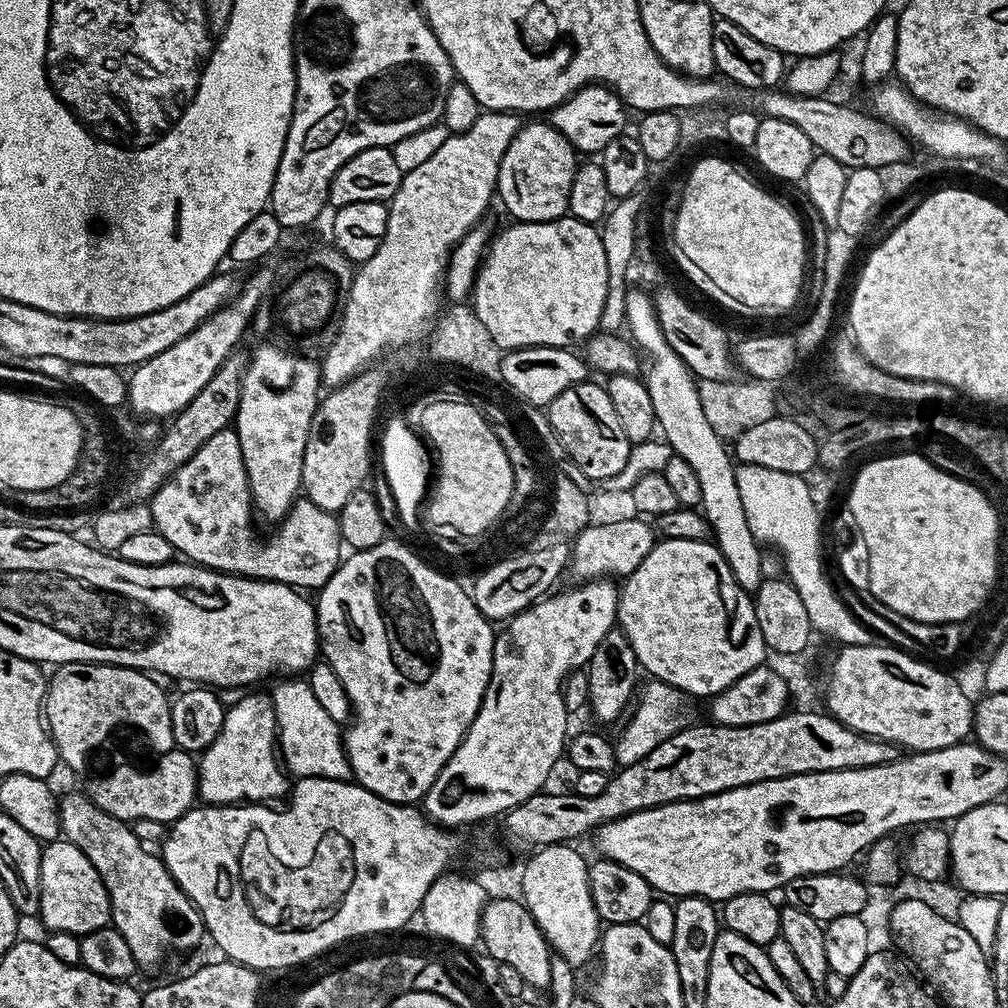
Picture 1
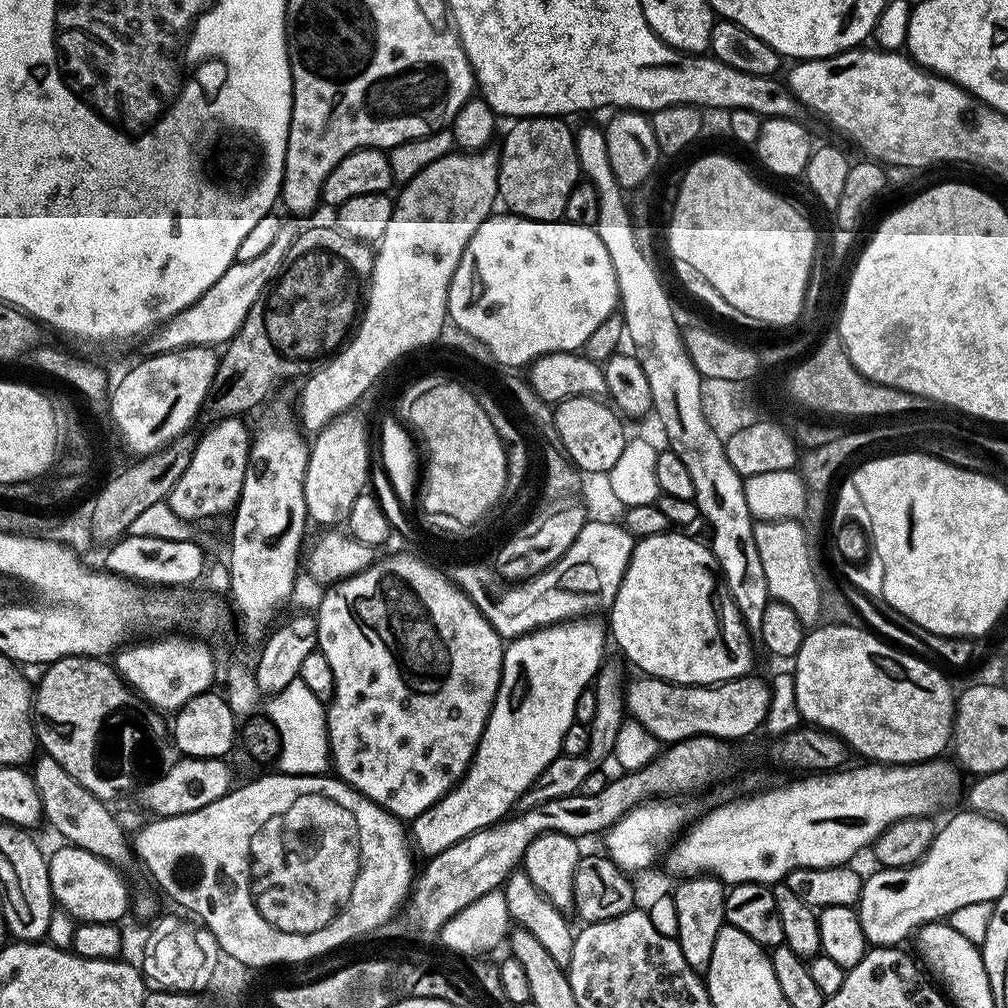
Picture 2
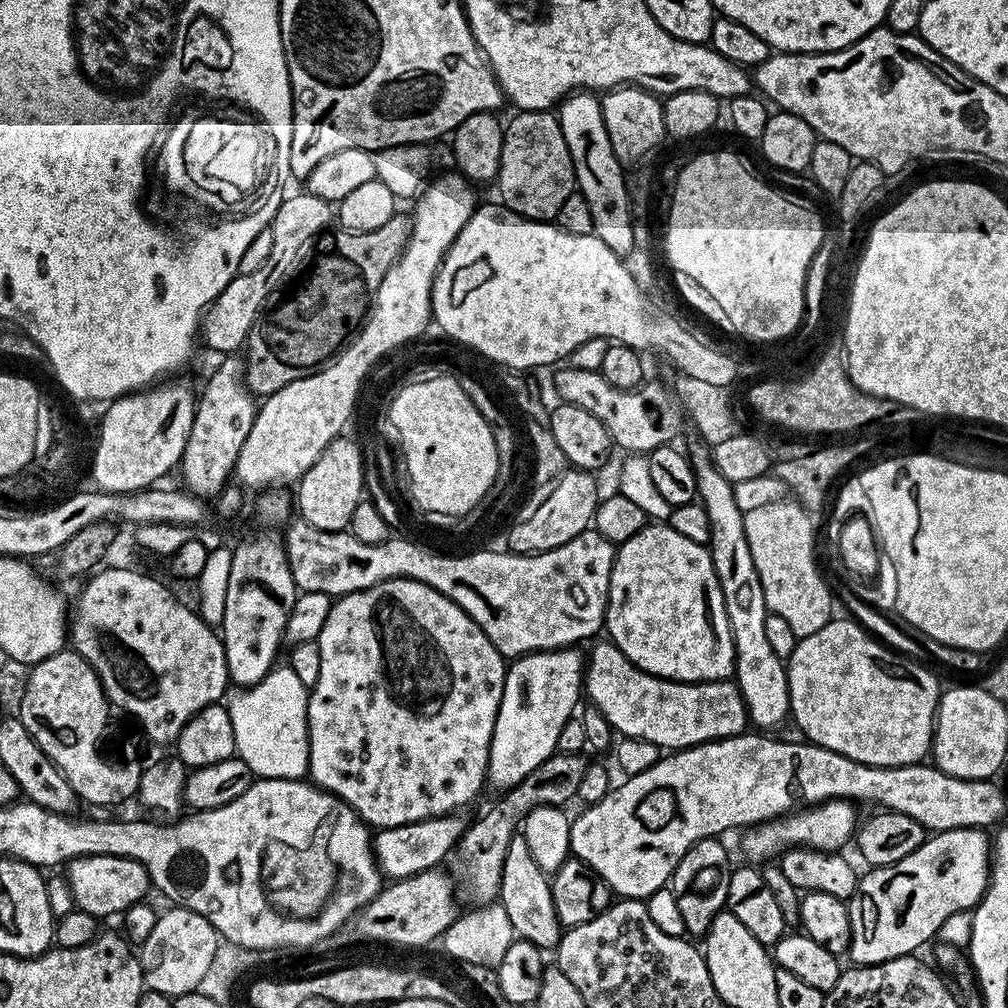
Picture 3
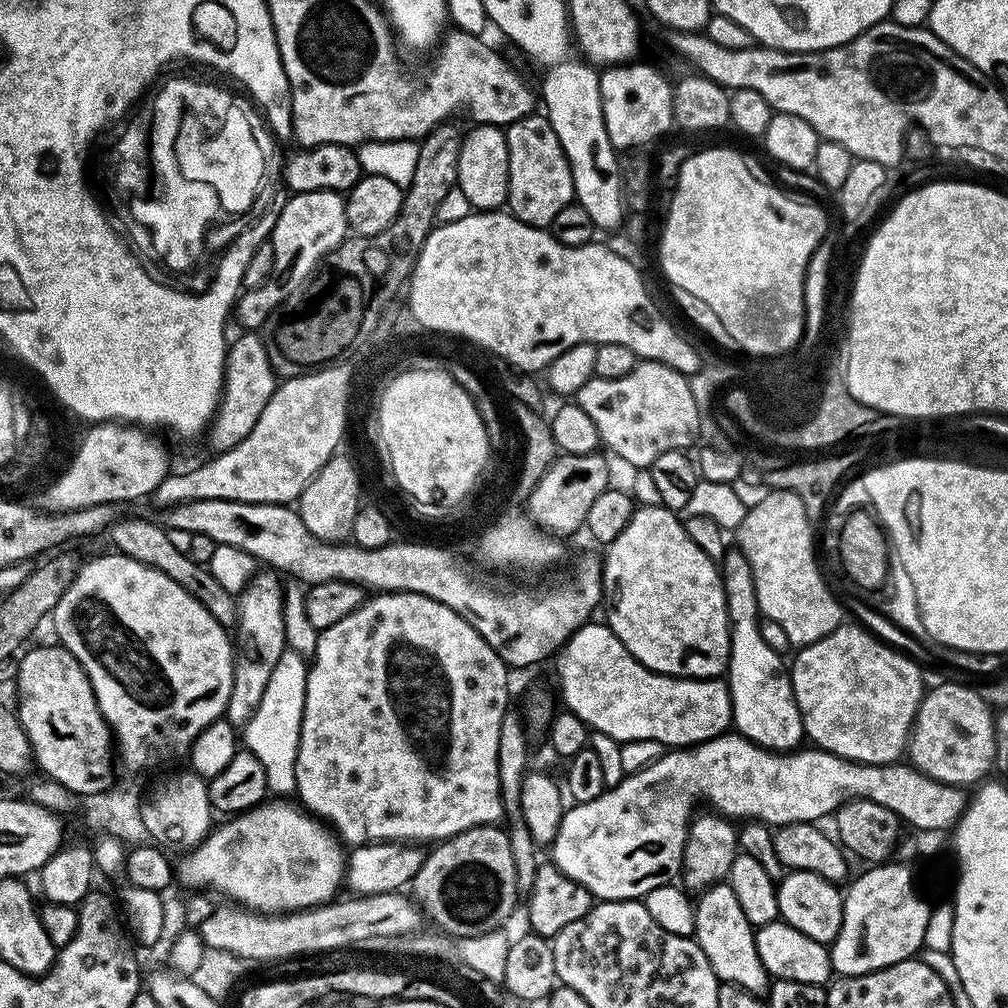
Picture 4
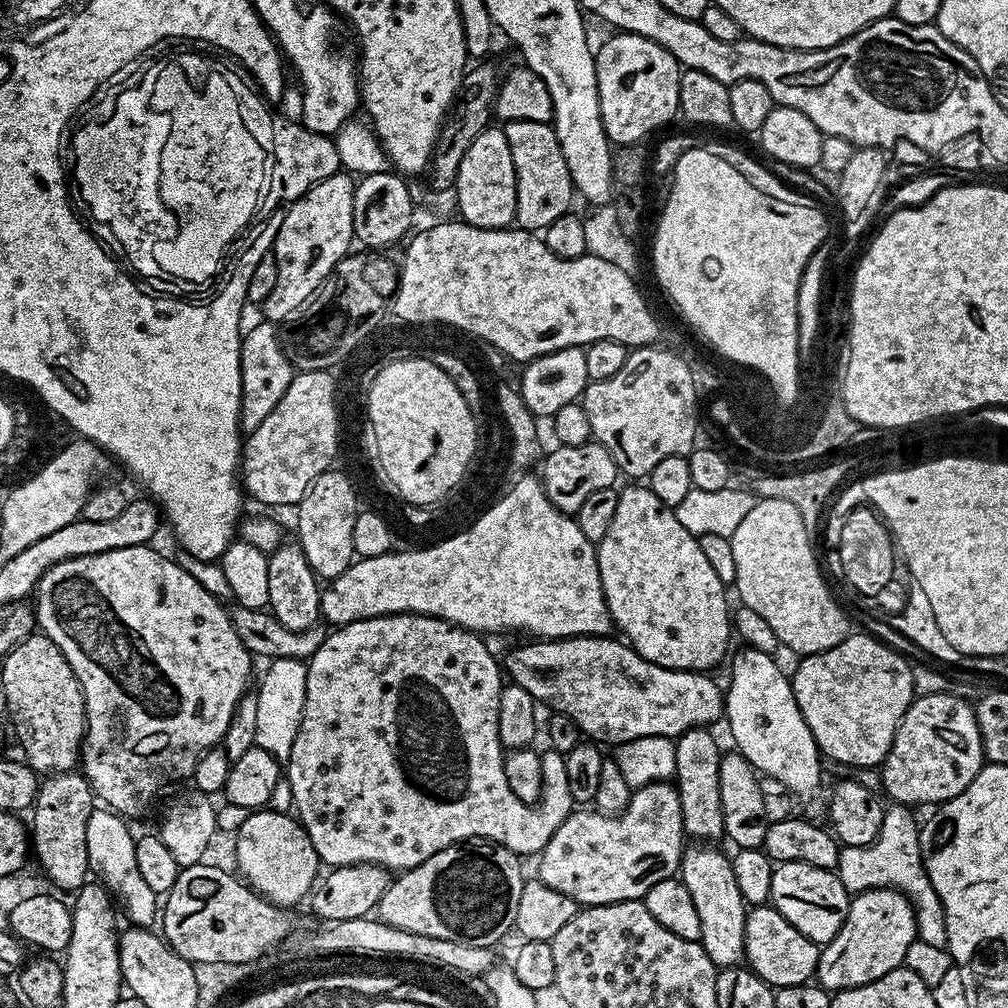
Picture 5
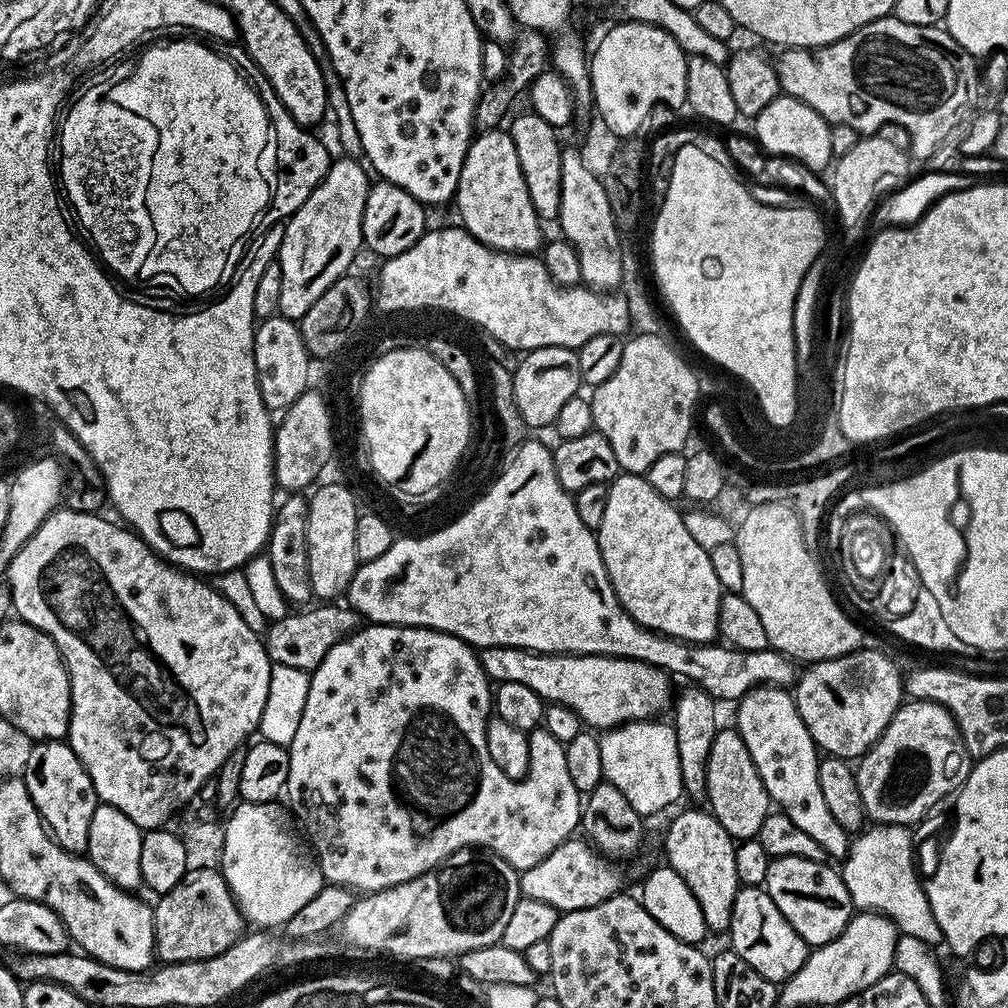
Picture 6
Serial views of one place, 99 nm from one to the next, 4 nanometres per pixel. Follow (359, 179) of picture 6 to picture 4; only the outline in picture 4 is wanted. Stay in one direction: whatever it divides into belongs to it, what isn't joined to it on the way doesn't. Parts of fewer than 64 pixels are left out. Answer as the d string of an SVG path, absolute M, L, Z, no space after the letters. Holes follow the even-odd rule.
M298 192L284 200L284 208L271 225L270 242L274 246L274 266L272 273L262 282L262 286L249 288L237 299L234 316L240 319L240 328L259 330L266 318L270 318L279 304L302 282L306 282L313 272L321 267L322 261L349 235L346 218L345 197L339 192Z

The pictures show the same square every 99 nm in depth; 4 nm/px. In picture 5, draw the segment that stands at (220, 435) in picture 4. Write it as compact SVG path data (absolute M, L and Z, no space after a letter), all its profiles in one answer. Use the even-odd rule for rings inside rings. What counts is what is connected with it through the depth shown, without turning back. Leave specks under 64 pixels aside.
M259 322L243 333L240 342L240 369L242 370L242 406L240 426L245 433L262 426L270 410L282 402L282 394L290 390L294 369L290 358L284 353L281 333L271 322Z

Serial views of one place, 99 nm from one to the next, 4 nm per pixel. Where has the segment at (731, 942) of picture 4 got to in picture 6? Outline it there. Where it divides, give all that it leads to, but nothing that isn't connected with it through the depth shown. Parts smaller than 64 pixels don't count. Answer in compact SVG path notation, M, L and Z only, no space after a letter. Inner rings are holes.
M692 808L689 812L678 813L669 822L668 833L664 836L664 852L668 855L666 864L680 875L686 886L690 886L690 894L698 898L698 906L702 906L702 918L709 933L724 934L730 926L734 898L742 887L738 870L734 867L736 844L711 811L703 811Z

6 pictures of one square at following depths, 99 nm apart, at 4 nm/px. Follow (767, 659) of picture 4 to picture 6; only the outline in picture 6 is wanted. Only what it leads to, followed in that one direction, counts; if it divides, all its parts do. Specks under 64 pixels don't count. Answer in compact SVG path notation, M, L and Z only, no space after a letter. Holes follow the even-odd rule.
M761 684L739 701L734 727L742 742L746 742L746 750L750 750L750 758L754 758L754 766L773 805L782 810L784 816L798 826L798 830L814 838L814 842L822 846L825 857L845 857L850 833L838 826L826 806L822 785L818 782L821 757L806 722L802 722L802 714L798 714L795 695L788 688Z

